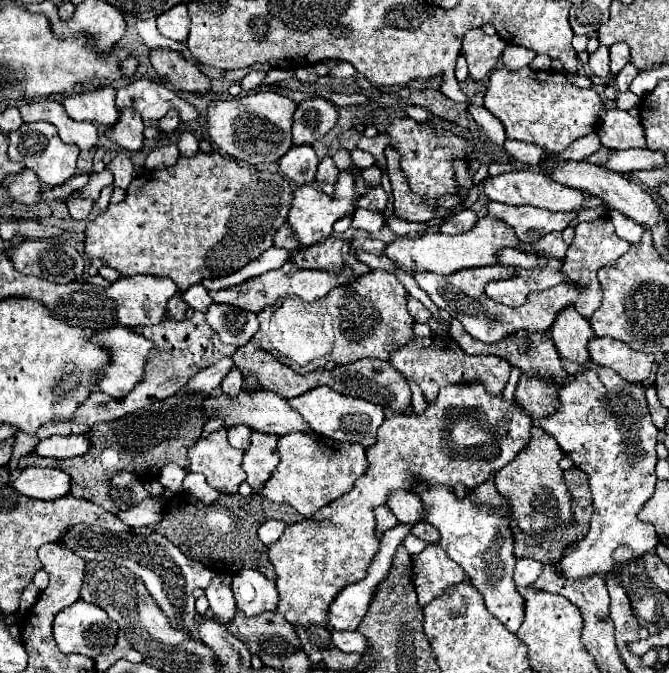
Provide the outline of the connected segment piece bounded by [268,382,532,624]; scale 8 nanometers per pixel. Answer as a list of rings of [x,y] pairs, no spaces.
[[[466,382],[466,384],[450,384],[440,388],[438,398],[428,404],[428,408],[422,414],[396,414],[378,430],[378,440],[372,448],[366,450],[368,458],[368,470],[356,480],[354,488],[346,492],[344,496],[332,500],[328,506],[320,508],[312,518],[290,524],[288,532],[268,548],[270,562],[276,568],[276,588],[280,594],[278,600],[278,612],[290,622],[316,622],[316,624],[328,624],[326,622],[326,610],[328,604],[336,598],[336,594],[366,576],[366,570],[378,552],[378,538],[376,538],[376,520],[374,520],[374,508],[384,504],[388,498],[388,492],[392,488],[400,490],[412,490],[408,488],[406,480],[412,480],[412,474],[416,474],[416,480],[424,480],[424,484],[464,484],[466,488],[480,486],[486,482],[492,474],[502,470],[512,458],[518,456],[522,448],[530,442],[530,430],[532,430],[532,418],[524,412],[522,406],[516,402],[506,402],[502,394],[490,394],[480,382]]]

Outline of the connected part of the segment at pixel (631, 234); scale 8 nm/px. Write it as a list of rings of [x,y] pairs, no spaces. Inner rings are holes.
[[[616,210],[610,212],[610,220],[612,220],[612,224],[616,228],[616,234],[620,238],[624,238],[630,244],[638,244],[640,242],[642,234],[644,234],[644,228],[640,224],[636,224],[634,220],[628,220],[628,216],[624,216],[624,214],[616,212]]]

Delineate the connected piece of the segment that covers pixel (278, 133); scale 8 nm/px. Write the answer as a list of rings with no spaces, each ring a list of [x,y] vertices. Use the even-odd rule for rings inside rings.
[[[254,92],[232,100],[214,100],[208,106],[208,134],[210,140],[228,156],[248,164],[278,162],[292,146],[292,116],[296,104],[278,92]]]

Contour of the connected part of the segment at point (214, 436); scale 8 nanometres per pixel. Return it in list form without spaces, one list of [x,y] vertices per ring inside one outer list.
[[[216,430],[188,448],[188,470],[204,474],[206,482],[224,494],[236,494],[238,486],[246,480],[240,466],[242,454],[228,444],[226,430]]]

